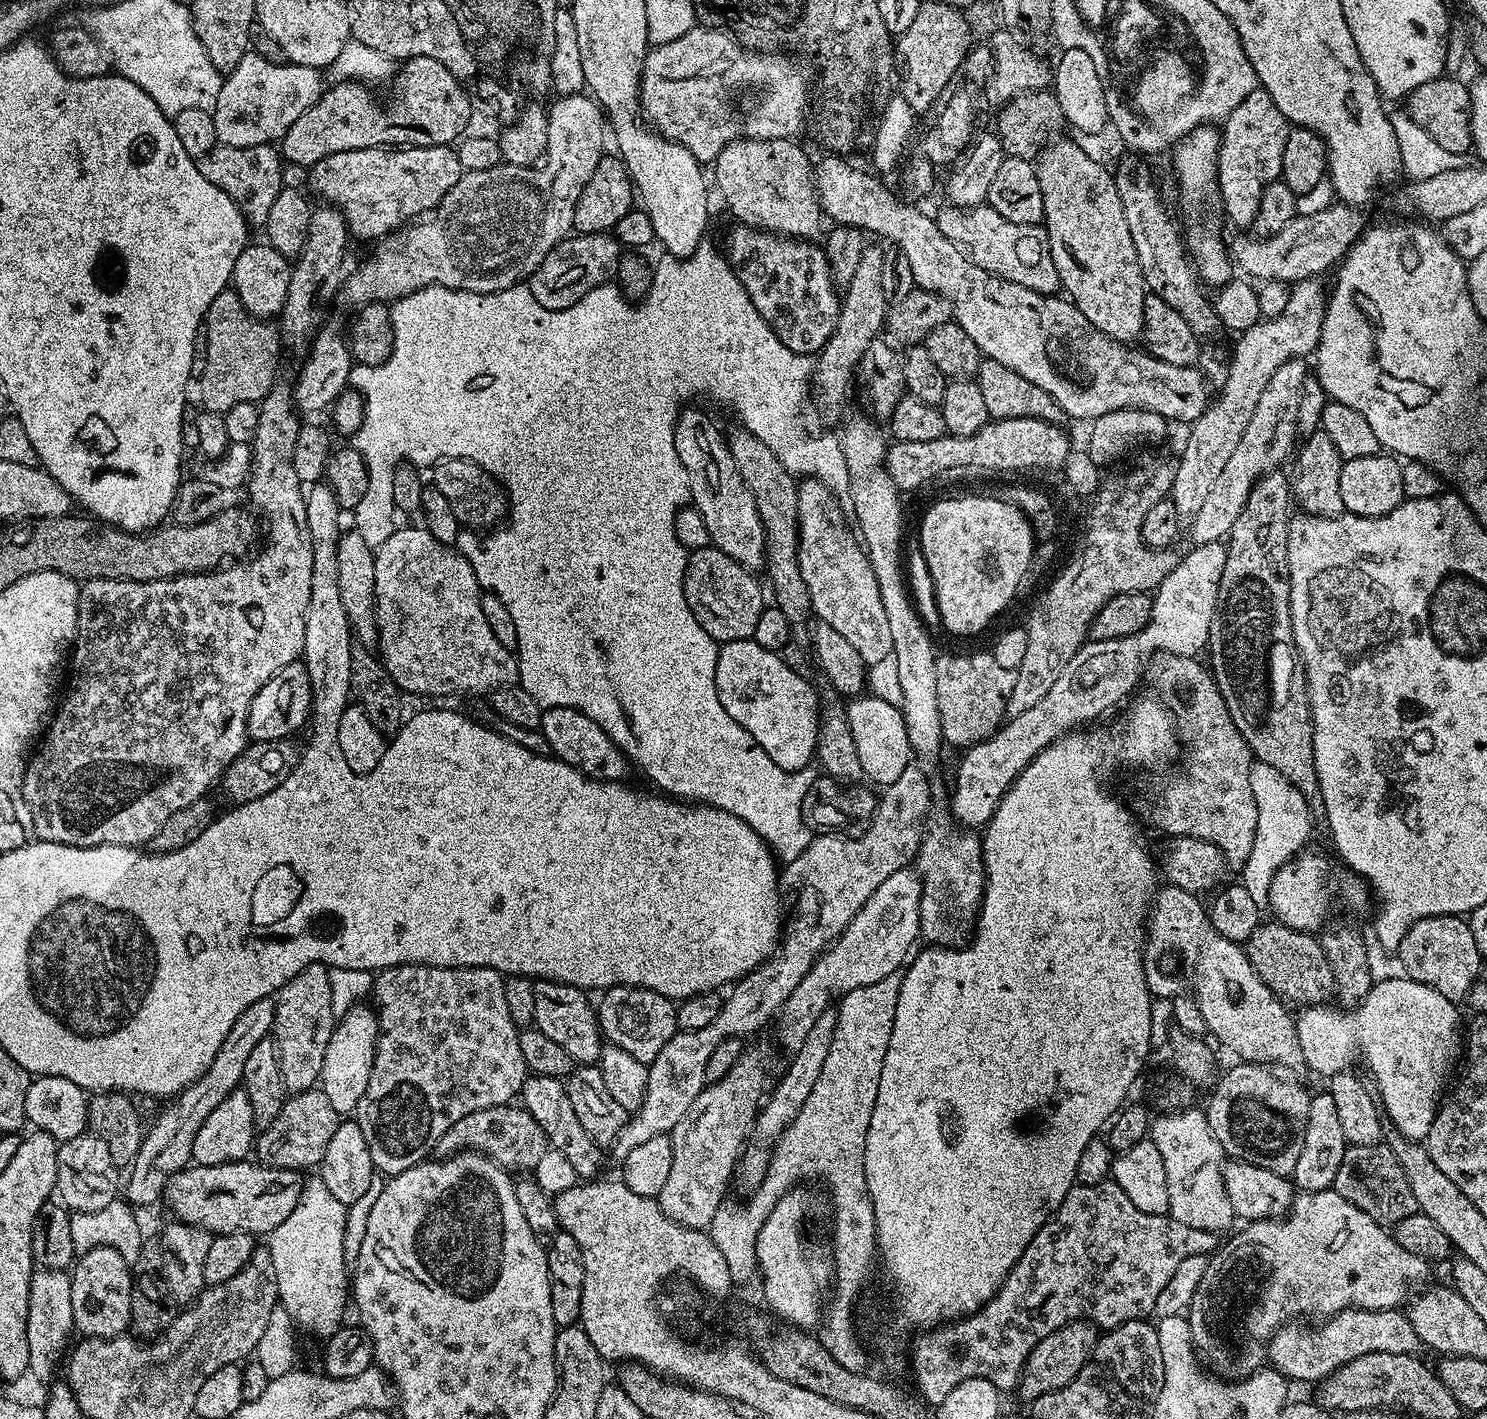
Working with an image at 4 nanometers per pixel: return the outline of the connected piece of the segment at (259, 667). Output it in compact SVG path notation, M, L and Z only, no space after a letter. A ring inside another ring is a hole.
M278 382L264 395L263 400L259 401L258 407L260 409L258 434L254 434L250 445L252 475L248 478L246 493L248 492L249 498L252 499L251 507L262 517L264 552L257 551L251 558L243 562L229 563L219 570L197 572L190 576L175 576L173 580L154 582L86 580L80 584L76 642L70 649L73 680L69 684L67 681L66 691L59 701L54 719L35 749L36 757L34 752L24 769L24 801L32 815L31 831L36 840L69 844L75 848L93 848L103 844L117 844L127 848L147 845L154 838L154 834L158 834L158 829L164 825L166 818L170 818L170 814L190 806L190 802L205 799L209 795L212 783L215 780L217 783L225 770L231 768L232 763L244 753L250 743L248 715L254 702L254 694L258 694L258 690L262 690L262 686L266 686L266 682L270 682L274 674L278 674L286 666L297 663L303 657L306 610L310 603L314 555L311 554L311 536L307 528L306 496L302 491L298 474L294 474L294 441L298 439L302 420L297 412L293 385Z

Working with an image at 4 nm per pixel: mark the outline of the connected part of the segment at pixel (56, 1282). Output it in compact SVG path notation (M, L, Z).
M40 1268L32 1273L28 1295L26 1338L28 1339L28 1372L36 1380L51 1381L56 1367L59 1364L61 1367L65 1359L66 1349L69 1347L68 1335L73 1335L74 1332L74 1309L70 1303L71 1281L71 1275L59 1268Z

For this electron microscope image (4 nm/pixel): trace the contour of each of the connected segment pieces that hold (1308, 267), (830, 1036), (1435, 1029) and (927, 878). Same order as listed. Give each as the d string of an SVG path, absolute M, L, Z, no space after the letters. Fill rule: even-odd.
M1334 202L1318 214L1295 216L1290 223L1282 226L1278 234L1257 238L1252 234L1240 234L1236 241L1231 241L1230 255L1233 265L1240 268L1245 277L1256 280L1310 280L1323 277L1328 267L1339 265L1348 255L1352 245L1363 234L1366 221L1359 207Z
M829 1010L822 1013L818 1022L814 1022L814 1030L810 1030L810 1034L806 1034L801 1048L797 1052L791 1053L789 1060L792 1061L785 1066L784 1073L782 1073L782 1068L770 1095L765 1099L760 1111L756 1113L756 1120L752 1123L752 1134L744 1146L744 1155L741 1156L740 1162L736 1166L734 1177L735 1187L740 1187L744 1194L755 1192L756 1187L763 1182L776 1139L784 1133L786 1126L798 1114L798 1110L802 1110L802 1102L806 1102L810 1090L814 1090L814 1082L818 1082L818 1074L822 1074L822 1066L826 1063L830 1042L834 1042L835 1025L835 1011Z
M1400 974L1393 980L1377 979L1366 998L1347 1010L1340 1006L1332 1007L1308 1006L1301 1011L1304 1012L1301 1016L1295 1017L1298 1046L1302 1046L1304 1064L1321 1072L1324 1078L1331 1078L1340 1072L1349 1071L1356 1066L1352 1064L1361 1060L1376 1079L1374 1088L1379 1103L1387 1119L1388 1116L1392 1119L1396 1127L1393 1129L1408 1140L1427 1141L1445 1091L1444 1083L1462 1056L1462 1024L1460 1028L1460 1012L1456 1009L1459 1007L1450 998L1442 998L1438 990L1430 990L1430 986L1422 986L1422 982L1414 982Z
M948 824L929 827L914 859L914 867L922 877L920 936L928 939L929 945L941 948L969 943L984 897L984 850L981 837L975 831L956 828Z

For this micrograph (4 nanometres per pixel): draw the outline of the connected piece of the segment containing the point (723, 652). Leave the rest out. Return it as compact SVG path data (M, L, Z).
M753 639L735 640L729 644L720 644L716 653L716 689L726 714L738 722L754 738L770 759L774 758L781 766L798 766L802 762L811 763L814 756L812 743L812 725L810 726L810 683L805 677L794 674L786 666L779 651L764 649Z

